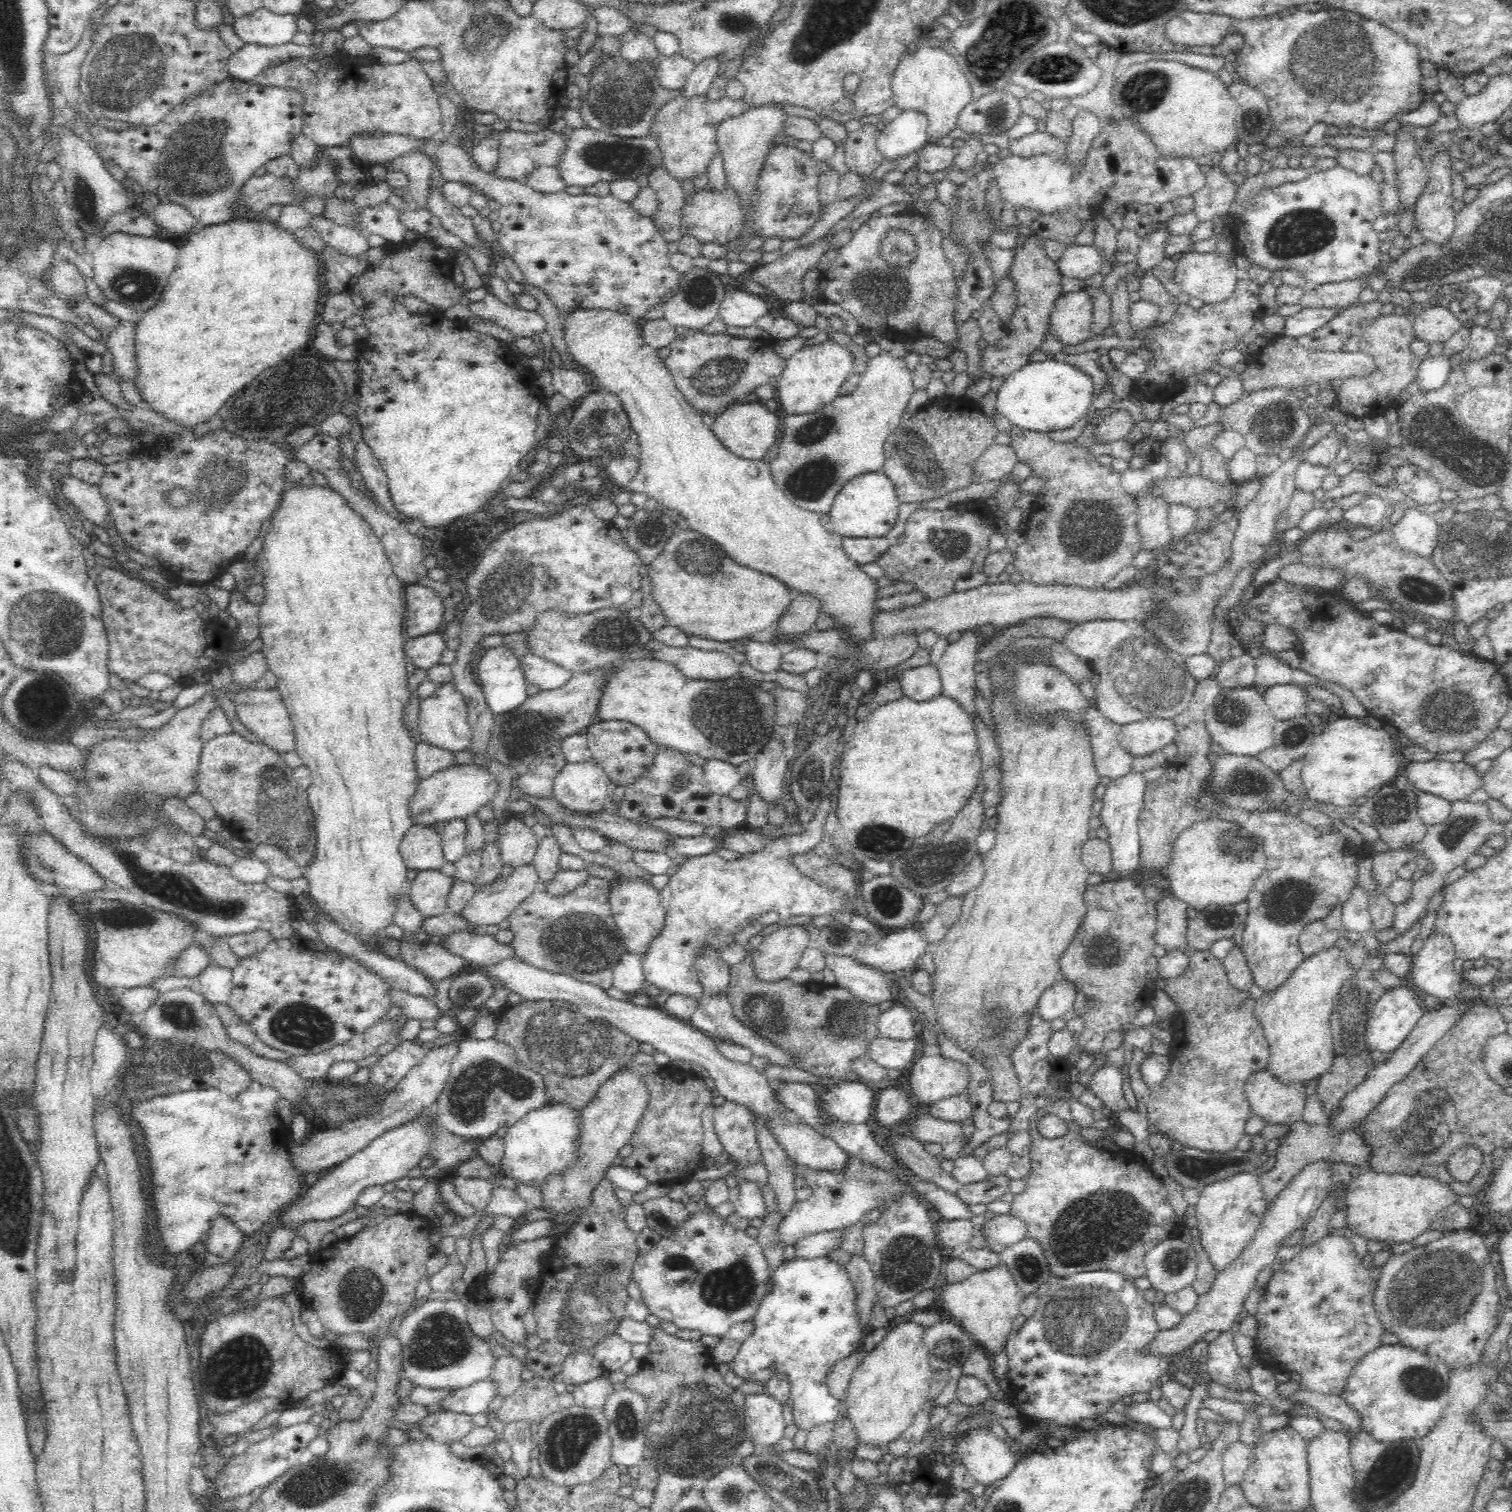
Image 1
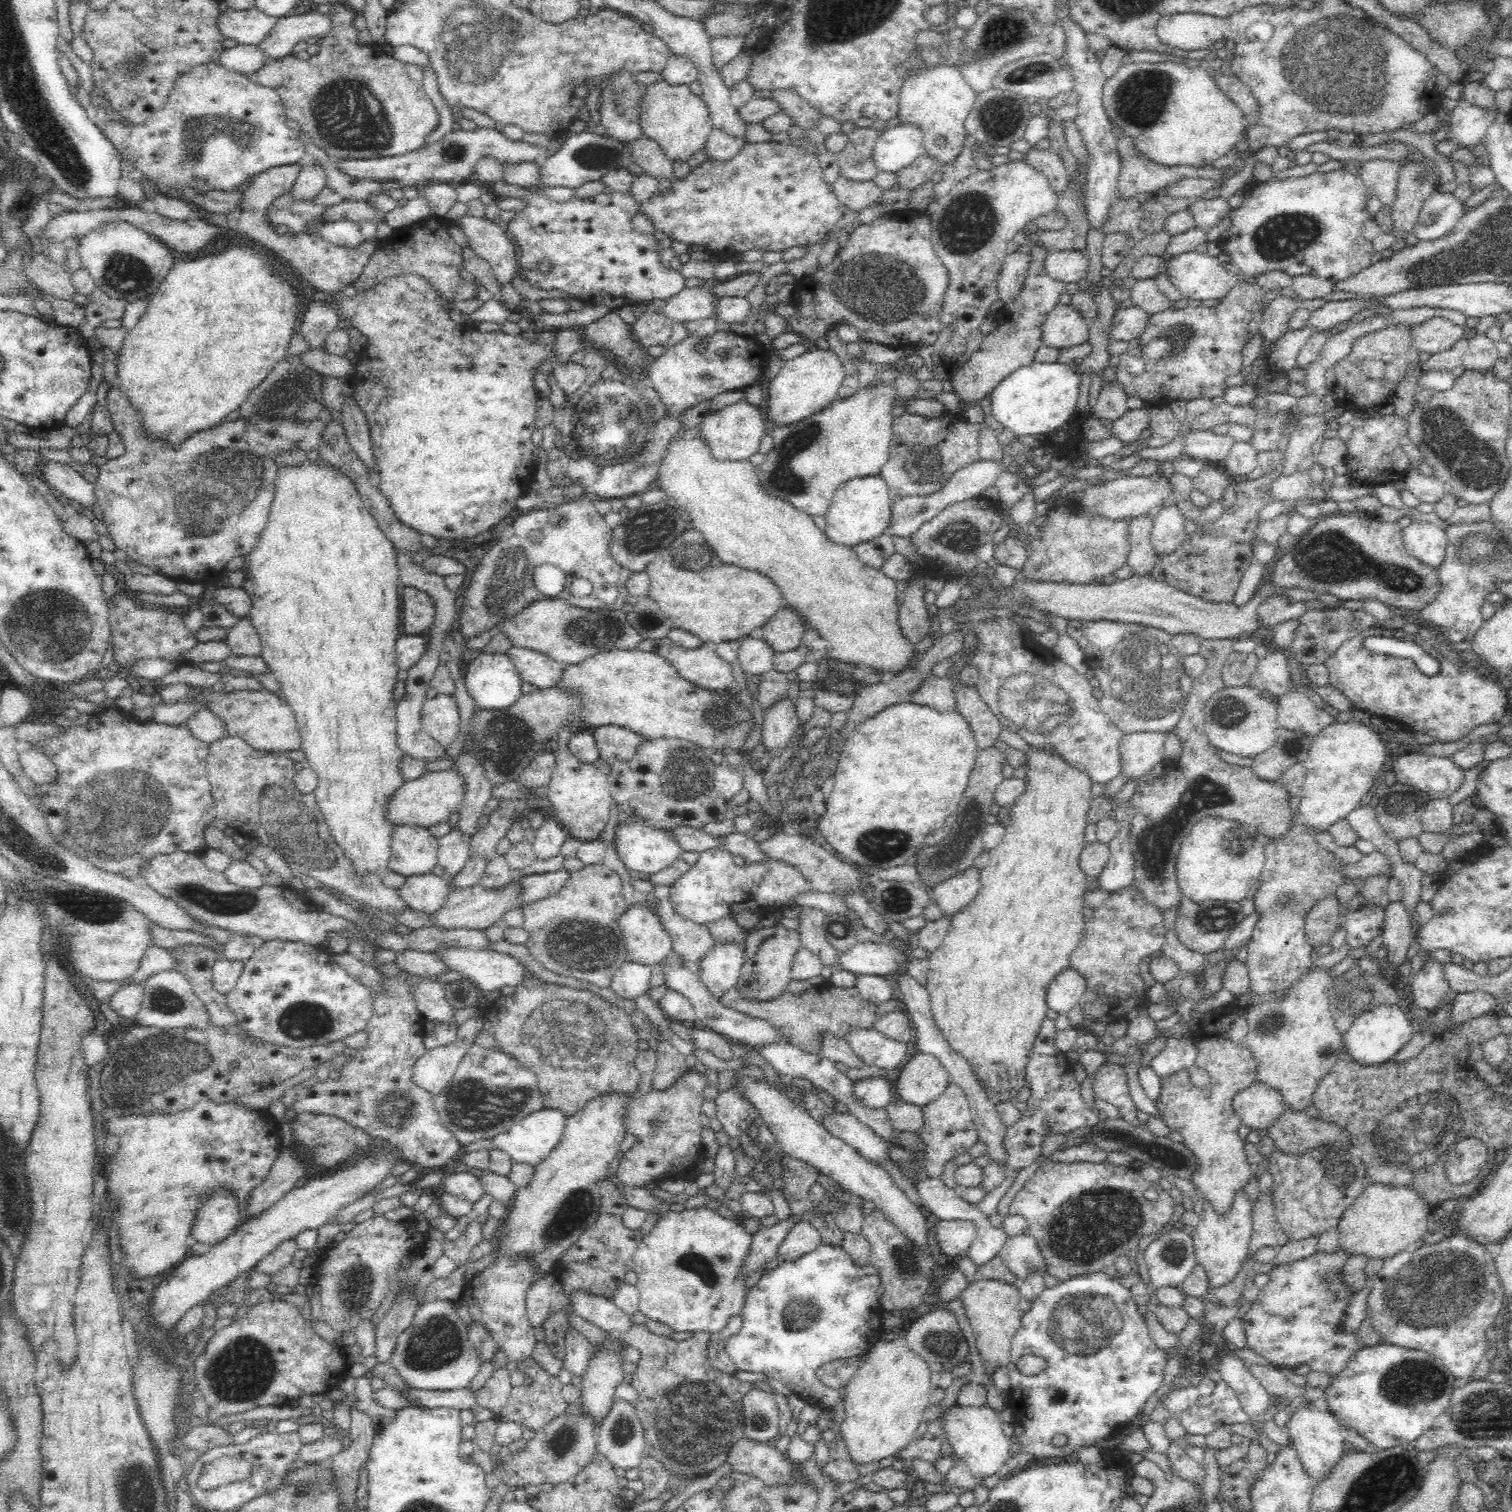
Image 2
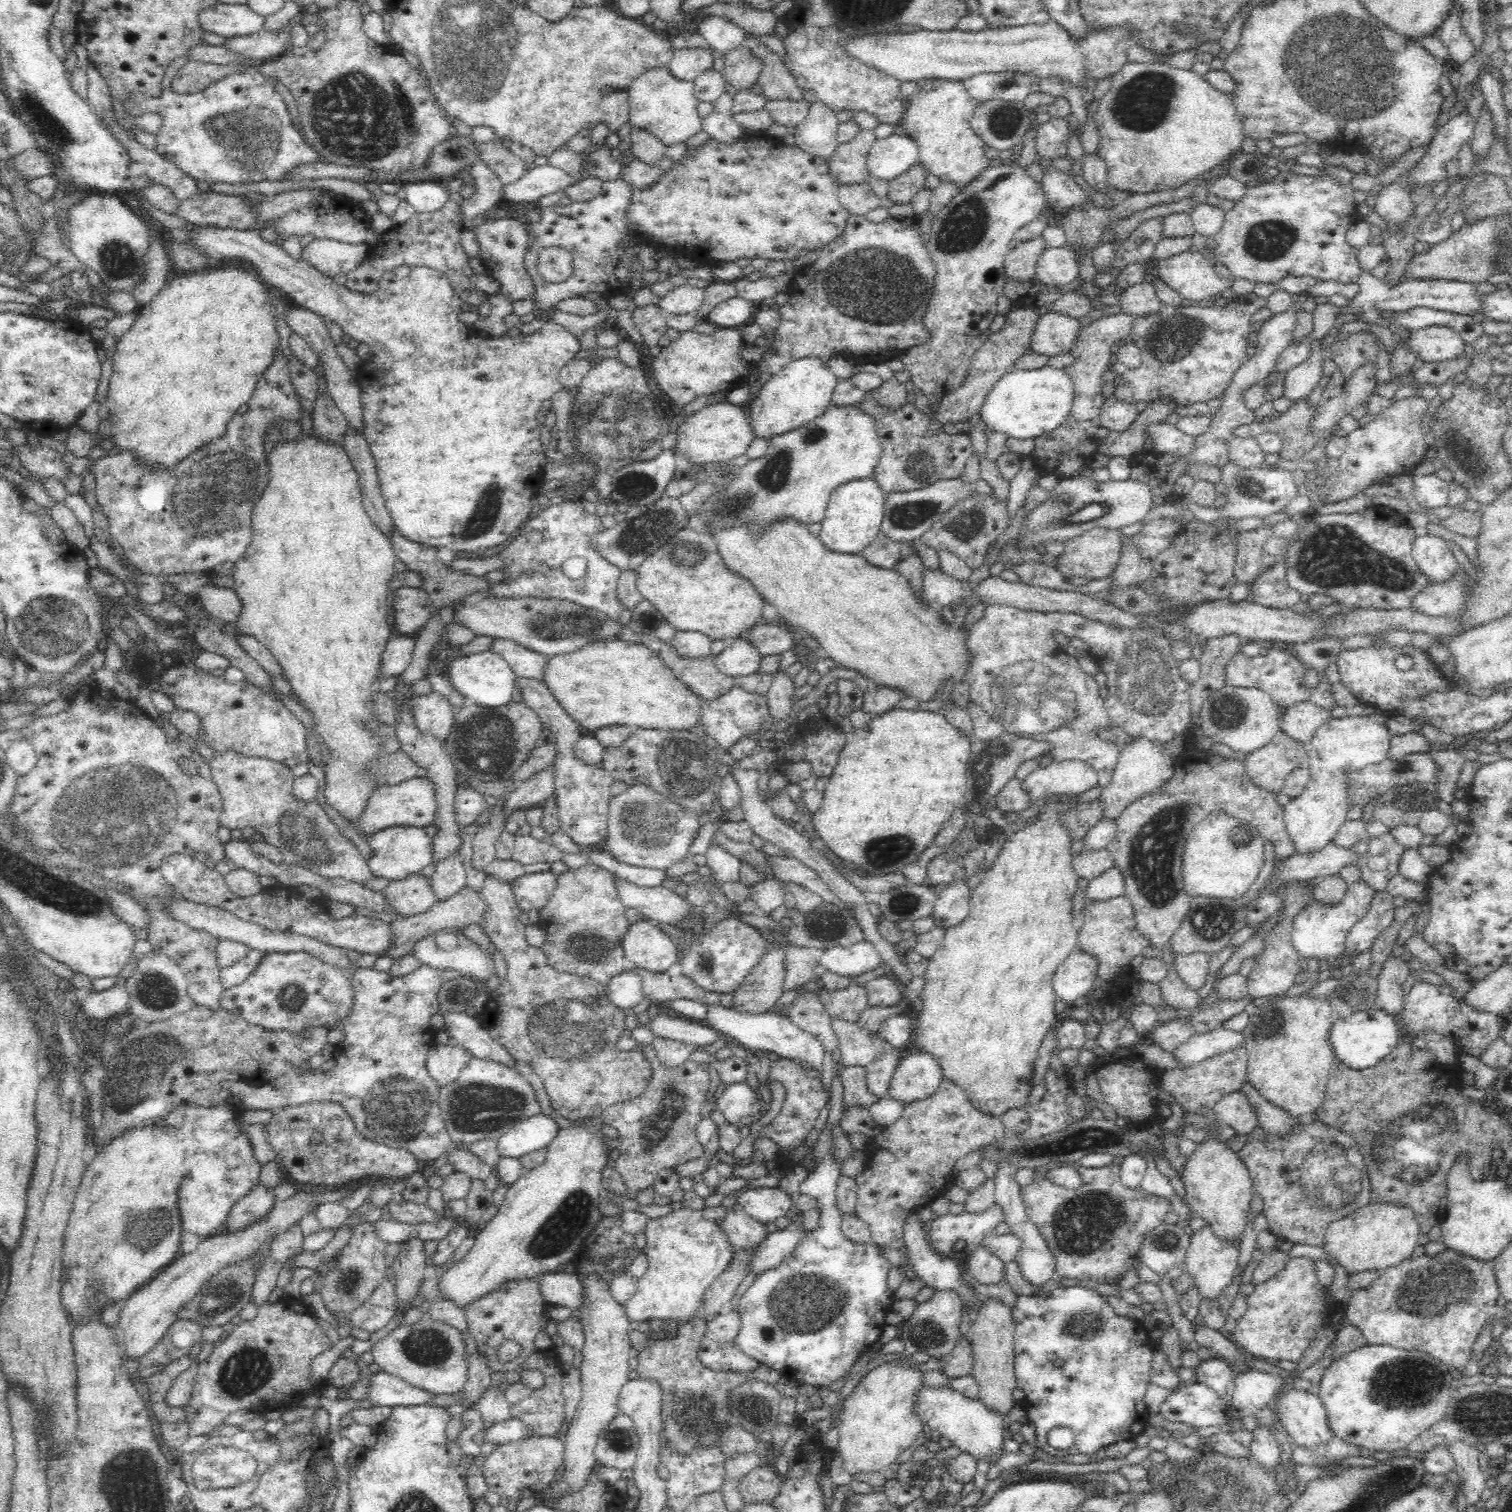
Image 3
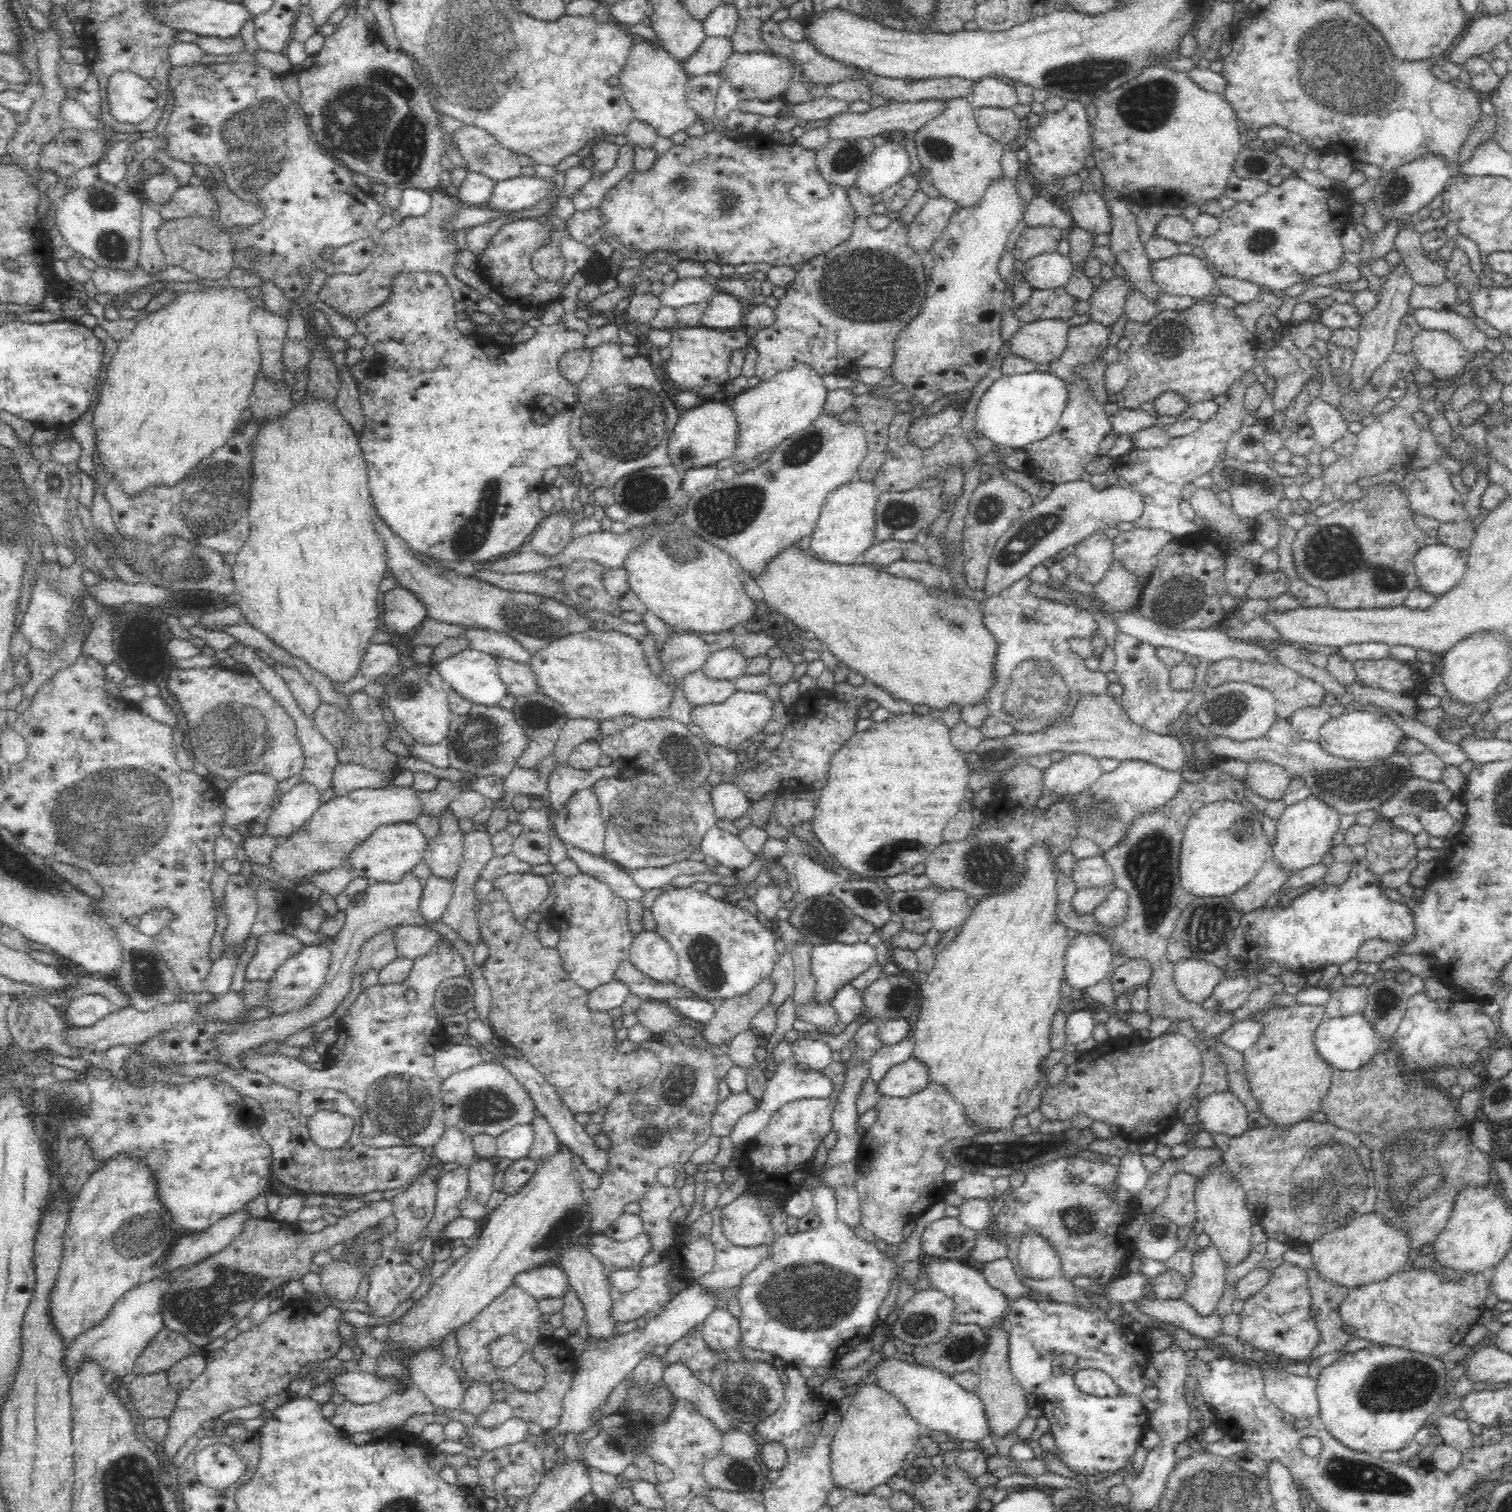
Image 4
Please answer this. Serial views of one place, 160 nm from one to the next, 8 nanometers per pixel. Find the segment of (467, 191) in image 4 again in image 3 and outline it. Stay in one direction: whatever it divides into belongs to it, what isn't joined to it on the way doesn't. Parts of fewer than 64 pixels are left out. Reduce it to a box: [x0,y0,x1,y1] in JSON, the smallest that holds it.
[462,160,503,231]

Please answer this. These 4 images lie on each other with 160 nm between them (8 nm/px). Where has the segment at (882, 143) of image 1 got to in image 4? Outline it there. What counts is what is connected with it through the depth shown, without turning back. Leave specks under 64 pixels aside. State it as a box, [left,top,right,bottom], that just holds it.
[855,136,910,194]

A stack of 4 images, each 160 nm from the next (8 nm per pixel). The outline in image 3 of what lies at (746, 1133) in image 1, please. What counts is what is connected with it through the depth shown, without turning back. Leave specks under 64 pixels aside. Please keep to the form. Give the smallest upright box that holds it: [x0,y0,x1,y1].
[715,1081,761,1125]

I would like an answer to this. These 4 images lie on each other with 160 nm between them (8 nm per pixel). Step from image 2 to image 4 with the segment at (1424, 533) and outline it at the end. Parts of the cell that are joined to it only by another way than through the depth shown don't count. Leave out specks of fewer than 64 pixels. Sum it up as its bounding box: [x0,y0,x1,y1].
[1413,543,1467,597]

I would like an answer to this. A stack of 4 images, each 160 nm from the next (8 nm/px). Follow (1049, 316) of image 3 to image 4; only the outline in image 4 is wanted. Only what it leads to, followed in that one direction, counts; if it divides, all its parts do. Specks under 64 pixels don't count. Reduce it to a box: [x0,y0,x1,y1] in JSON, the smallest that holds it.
[1009,319,1072,364]

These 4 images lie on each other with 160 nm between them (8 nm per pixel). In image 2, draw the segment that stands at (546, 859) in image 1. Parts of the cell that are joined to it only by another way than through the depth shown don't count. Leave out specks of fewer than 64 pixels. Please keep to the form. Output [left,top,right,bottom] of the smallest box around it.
[530,816,569,860]

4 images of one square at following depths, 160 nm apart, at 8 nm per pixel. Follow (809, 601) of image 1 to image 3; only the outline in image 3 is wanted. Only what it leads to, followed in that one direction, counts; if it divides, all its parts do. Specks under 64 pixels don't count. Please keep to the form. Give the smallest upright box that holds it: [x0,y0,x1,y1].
[748,621,794,656]

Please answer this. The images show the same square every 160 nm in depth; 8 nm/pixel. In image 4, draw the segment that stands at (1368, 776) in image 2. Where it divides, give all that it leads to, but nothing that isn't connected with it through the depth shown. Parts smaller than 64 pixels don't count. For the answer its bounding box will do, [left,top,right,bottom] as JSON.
[1271,710,1405,870]

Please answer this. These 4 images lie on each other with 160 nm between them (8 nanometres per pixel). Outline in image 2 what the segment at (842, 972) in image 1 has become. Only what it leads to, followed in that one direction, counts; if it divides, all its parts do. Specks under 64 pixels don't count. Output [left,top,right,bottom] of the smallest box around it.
[798,907,899,1006]

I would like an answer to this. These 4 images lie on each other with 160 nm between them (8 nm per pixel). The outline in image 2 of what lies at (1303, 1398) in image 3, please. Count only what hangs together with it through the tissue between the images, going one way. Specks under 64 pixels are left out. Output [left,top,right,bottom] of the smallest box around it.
[1285,1404,1345,1486]

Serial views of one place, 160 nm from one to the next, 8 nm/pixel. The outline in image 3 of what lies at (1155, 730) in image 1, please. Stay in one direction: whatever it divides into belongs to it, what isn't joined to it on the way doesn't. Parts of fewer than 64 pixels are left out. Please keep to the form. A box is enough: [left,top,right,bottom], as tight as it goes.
[1099,737,1174,818]

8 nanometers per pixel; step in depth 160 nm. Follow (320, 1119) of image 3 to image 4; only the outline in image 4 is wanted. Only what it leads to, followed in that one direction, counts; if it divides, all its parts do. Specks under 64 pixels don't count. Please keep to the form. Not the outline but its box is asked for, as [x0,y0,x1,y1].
[176,1064,424,1196]

